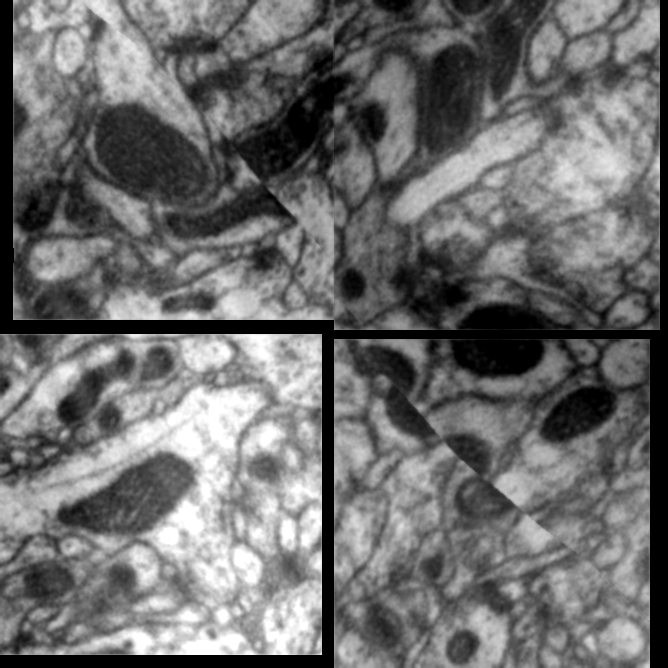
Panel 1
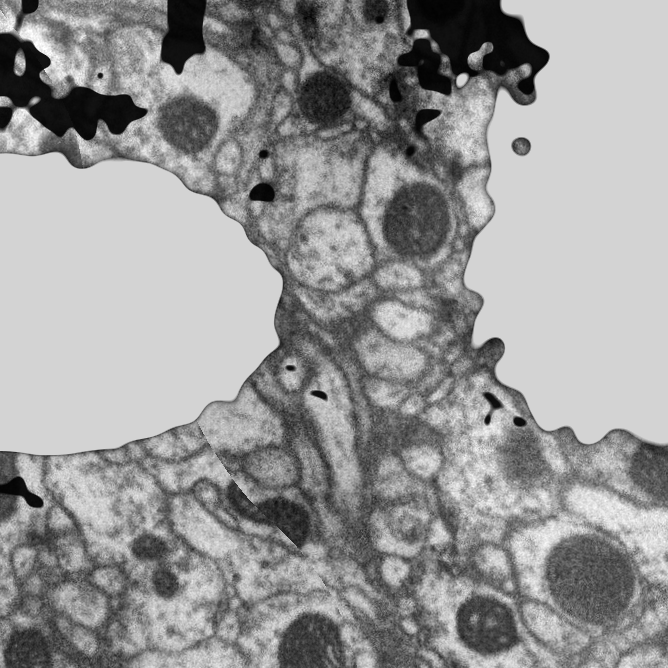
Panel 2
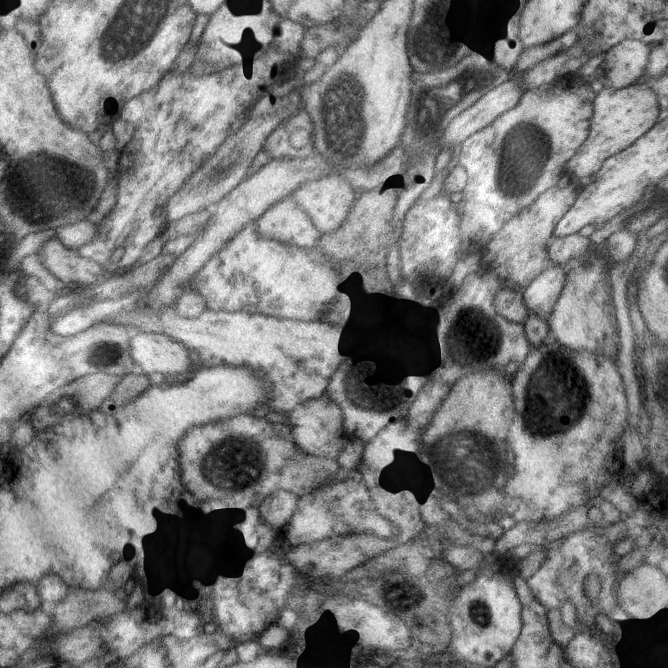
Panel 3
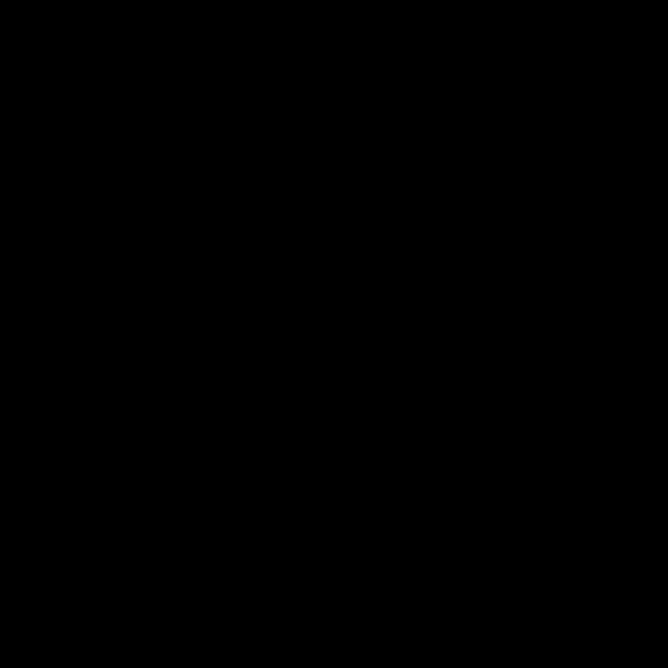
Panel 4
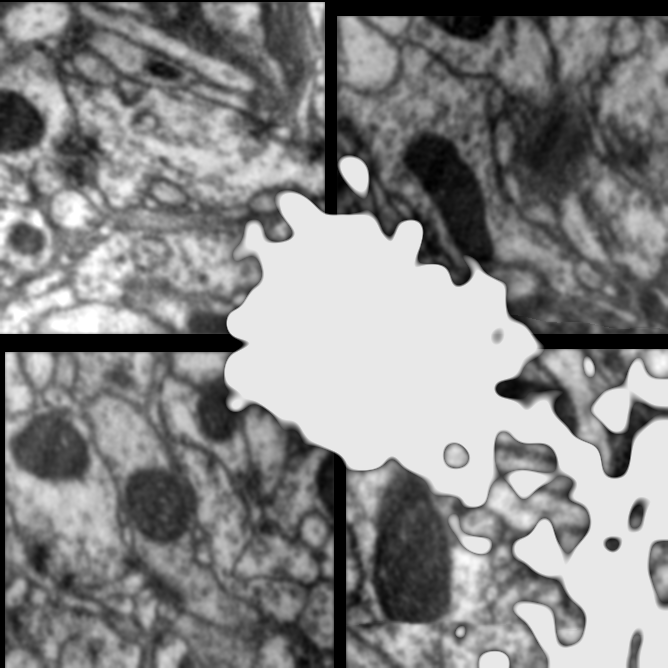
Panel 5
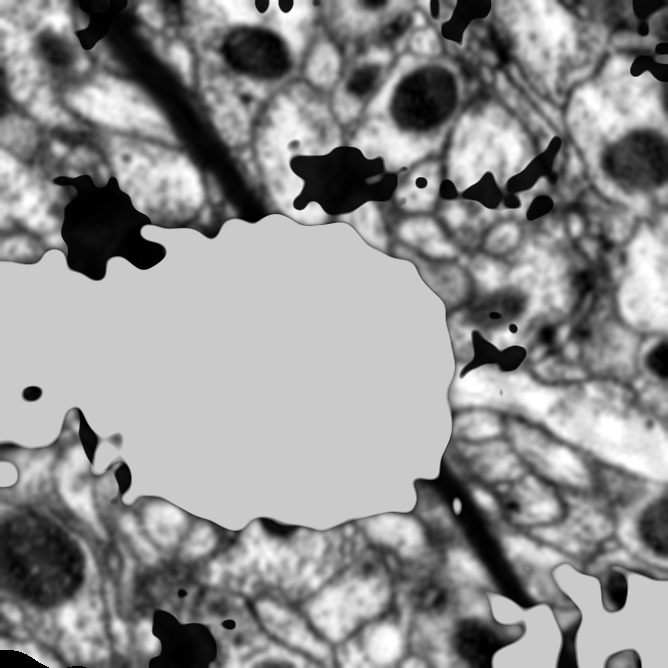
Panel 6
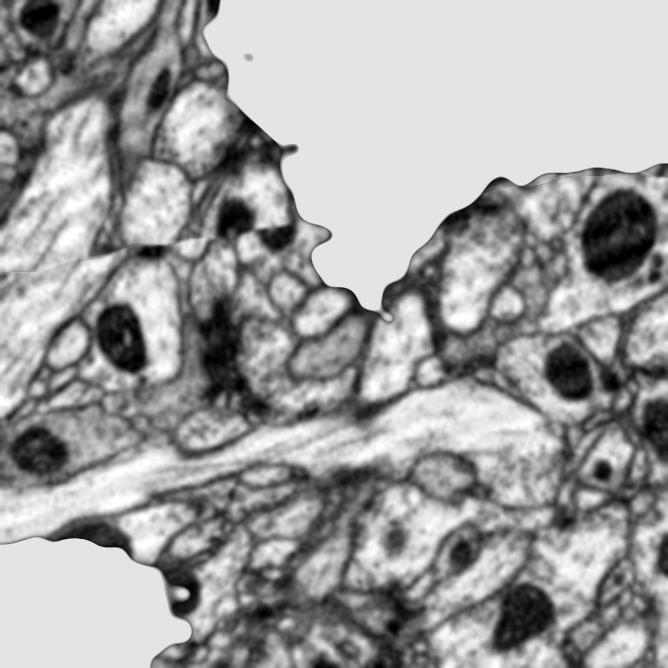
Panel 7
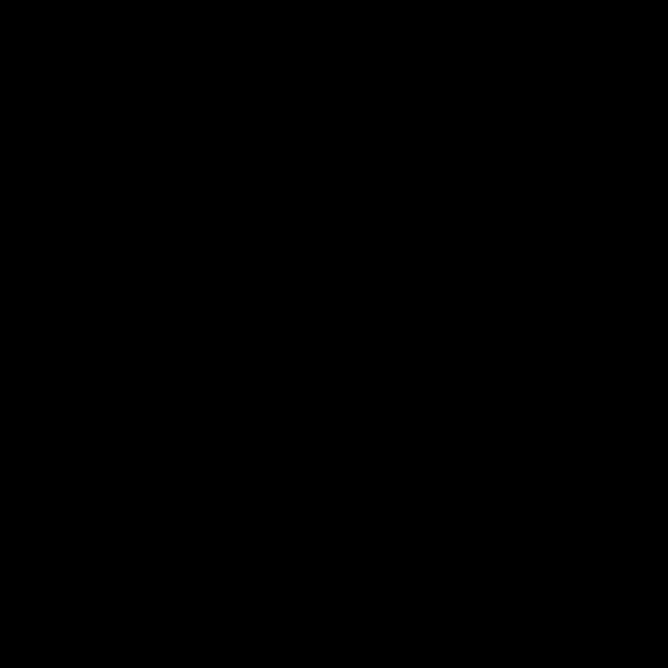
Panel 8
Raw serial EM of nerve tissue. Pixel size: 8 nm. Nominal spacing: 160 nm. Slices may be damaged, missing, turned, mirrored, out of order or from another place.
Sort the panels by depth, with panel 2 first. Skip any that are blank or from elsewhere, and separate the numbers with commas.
2, 7, 6, 1, 3, 5

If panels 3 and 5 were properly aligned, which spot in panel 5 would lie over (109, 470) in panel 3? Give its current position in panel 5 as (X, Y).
(156, 130)

